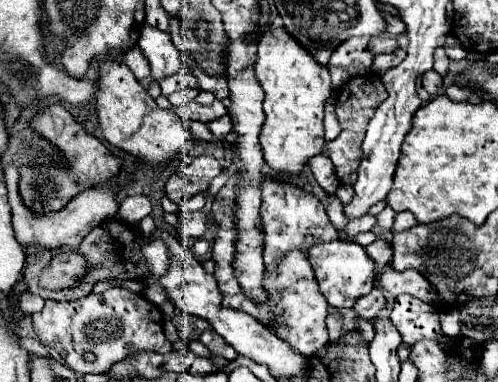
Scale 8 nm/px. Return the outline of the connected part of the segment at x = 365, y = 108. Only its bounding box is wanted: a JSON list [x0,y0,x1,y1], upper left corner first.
[323,78,387,184]

